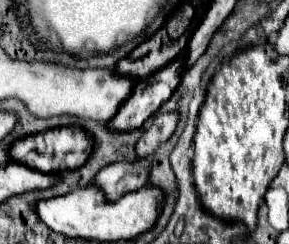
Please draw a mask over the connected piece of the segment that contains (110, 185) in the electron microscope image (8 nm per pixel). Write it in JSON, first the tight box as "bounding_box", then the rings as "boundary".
{"bounding_box":[94,160,150,202],"boundary":[[[136,160],[134,164],[116,162],[98,172],[94,186],[102,190],[108,202],[116,202],[118,198],[136,192],[138,188],[142,188],[142,184],[146,184],[148,168],[150,160]]]}

